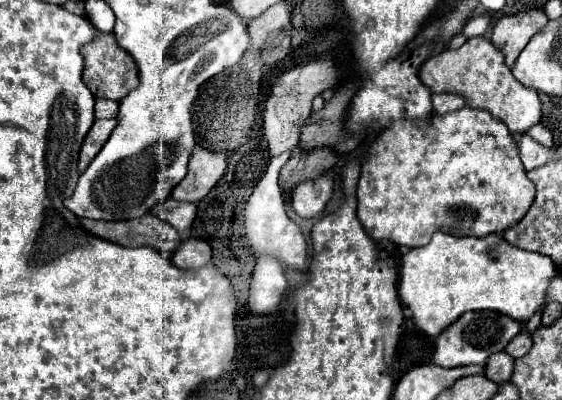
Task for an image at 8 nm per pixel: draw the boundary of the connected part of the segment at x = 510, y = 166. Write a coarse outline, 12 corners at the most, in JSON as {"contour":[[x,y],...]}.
{"contour":[[463,107],[367,149],[375,241],[503,233],[533,183],[507,125]]}

